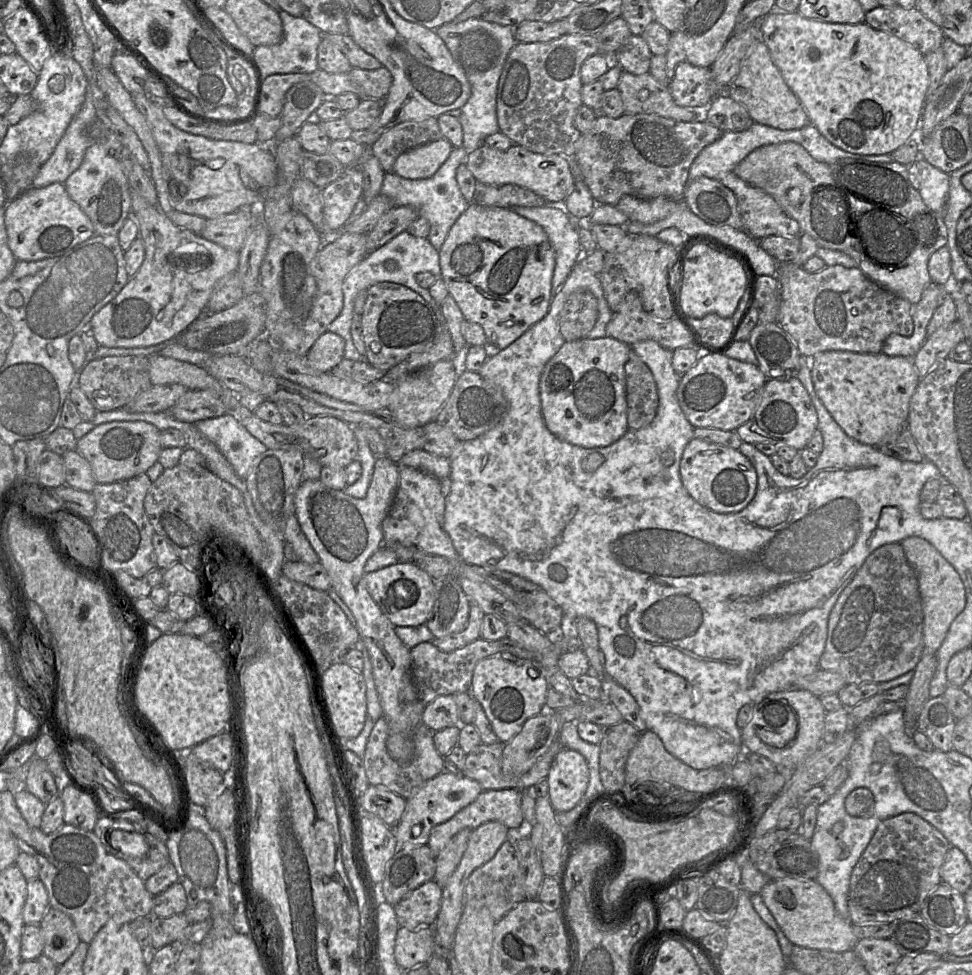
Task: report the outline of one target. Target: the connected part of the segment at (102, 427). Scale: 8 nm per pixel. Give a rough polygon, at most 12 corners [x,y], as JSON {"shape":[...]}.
{"shape":[[144,421],[97,425],[76,451],[97,484],[145,473],[162,451]]}

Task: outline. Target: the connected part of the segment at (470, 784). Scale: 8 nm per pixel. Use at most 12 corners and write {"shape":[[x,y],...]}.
{"shape":[[444,771],[410,798],[398,847],[427,845],[431,830],[483,791]]}

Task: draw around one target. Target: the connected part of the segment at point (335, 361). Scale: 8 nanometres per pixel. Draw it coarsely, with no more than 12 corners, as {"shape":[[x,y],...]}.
{"shape":[[323,333],[307,354],[319,372],[331,372],[344,358],[345,342]]}

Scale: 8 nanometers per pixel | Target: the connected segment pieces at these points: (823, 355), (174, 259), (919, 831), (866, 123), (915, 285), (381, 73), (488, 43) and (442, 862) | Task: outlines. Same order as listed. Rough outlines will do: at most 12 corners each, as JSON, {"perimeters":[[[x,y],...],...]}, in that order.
{"perimeters":[[[824,351],[815,391],[877,446],[907,427],[921,377],[903,356]],[[132,189],[145,257],[89,325],[100,346],[176,339],[239,252]],[[913,812],[883,820],[852,870],[848,920],[920,913],[950,846]],[[759,22],[809,123],[891,154],[916,136],[925,56],[865,22]],[[756,148],[733,173],[920,301],[947,244],[896,161]],[[352,68],[349,76],[366,99],[384,100],[392,75],[376,70]],[[479,18],[436,28],[471,95],[468,153],[497,132],[497,89],[514,29]],[[462,829],[436,855],[434,880],[443,888],[467,848]]]}

